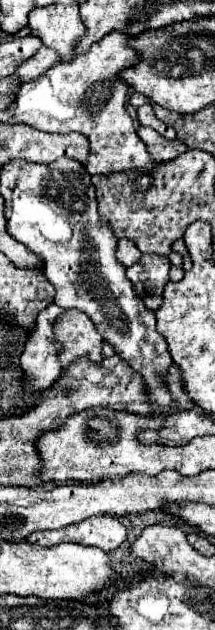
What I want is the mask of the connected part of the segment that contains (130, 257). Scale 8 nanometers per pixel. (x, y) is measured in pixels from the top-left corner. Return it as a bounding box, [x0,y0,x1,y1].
[118,239,142,265]

